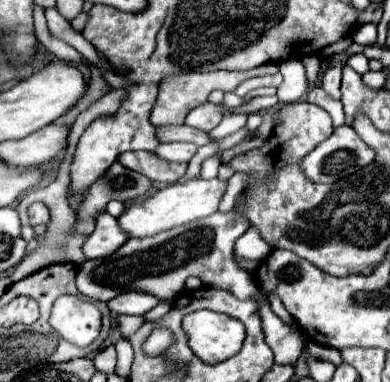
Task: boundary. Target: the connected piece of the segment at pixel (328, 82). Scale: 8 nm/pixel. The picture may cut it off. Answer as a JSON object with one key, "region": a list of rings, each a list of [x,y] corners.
{"region":[[[328,67],[322,75],[322,89],[330,93],[332,97],[340,99],[340,79],[342,79],[342,67]]]}

